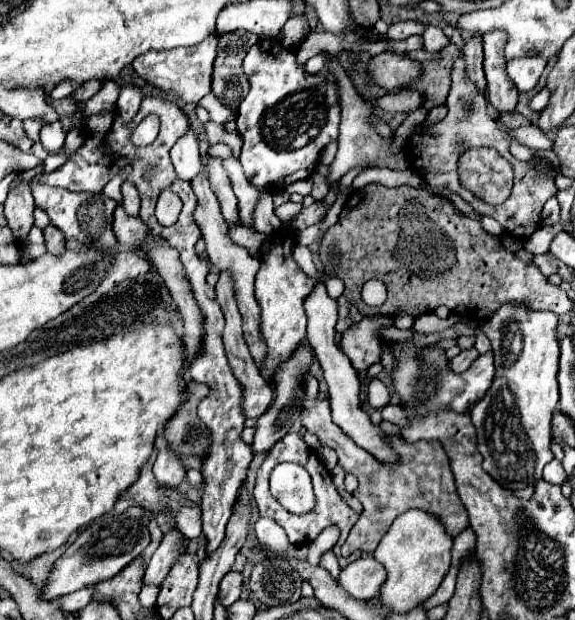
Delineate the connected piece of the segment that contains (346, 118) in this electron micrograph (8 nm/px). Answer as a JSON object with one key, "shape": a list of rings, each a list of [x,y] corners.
{"shape":[[[329,55],[327,61],[329,71],[337,77],[337,85],[339,85],[339,101],[341,101],[341,127],[339,127],[339,151],[335,161],[329,165],[329,183],[339,181],[349,169],[353,167],[361,167],[361,165],[377,165],[377,167],[389,167],[395,171],[405,171],[409,169],[409,163],[405,159],[405,155],[393,155],[389,151],[389,141],[385,141],[371,125],[371,113],[373,107],[367,105],[365,99],[359,97],[359,93],[355,91],[349,75],[345,73],[345,69],[341,67],[341,63],[337,61],[337,57]]]}

